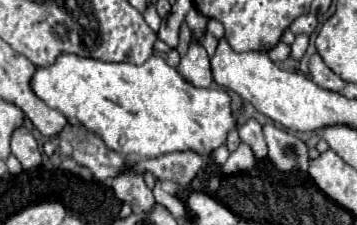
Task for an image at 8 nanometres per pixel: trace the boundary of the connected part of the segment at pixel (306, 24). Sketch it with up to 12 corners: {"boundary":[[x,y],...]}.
{"boundary":[[299,16],[291,24],[293,34],[311,34],[315,16]]}

